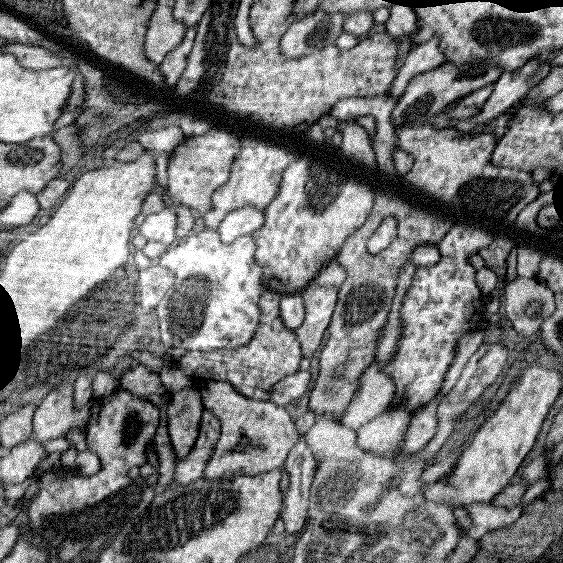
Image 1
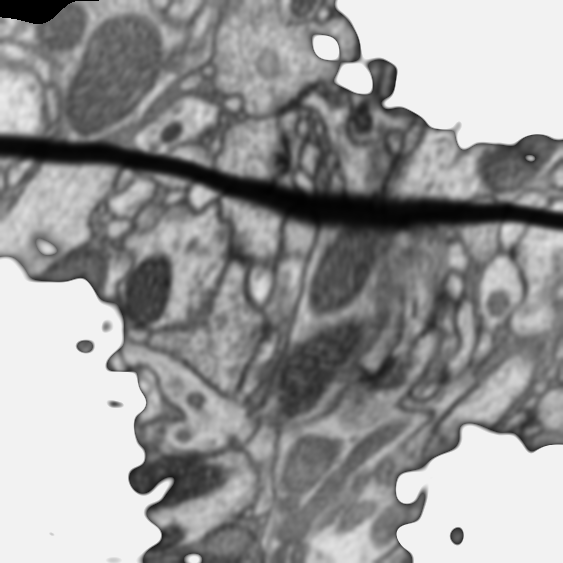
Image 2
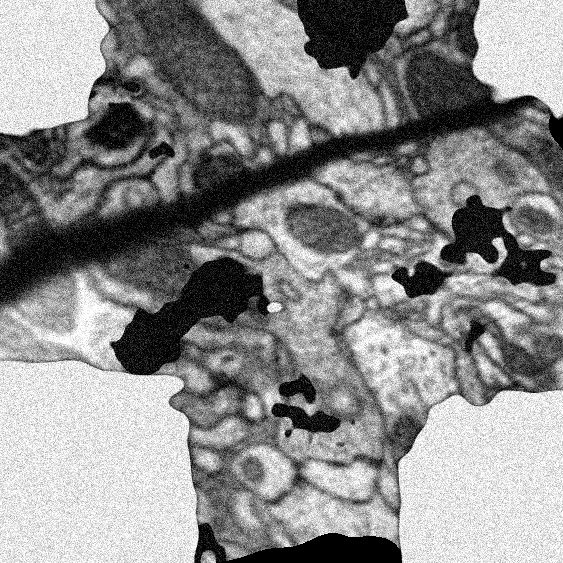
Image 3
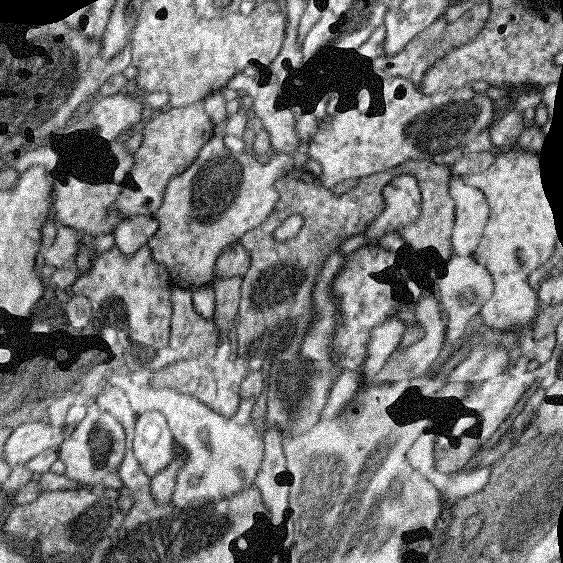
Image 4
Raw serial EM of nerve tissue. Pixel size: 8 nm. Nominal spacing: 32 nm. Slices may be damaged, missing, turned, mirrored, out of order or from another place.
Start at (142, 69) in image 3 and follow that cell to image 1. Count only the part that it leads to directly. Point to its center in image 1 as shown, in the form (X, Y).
(83, 394)

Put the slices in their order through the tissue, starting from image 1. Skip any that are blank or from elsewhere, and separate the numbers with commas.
1, 4, 2, 3

